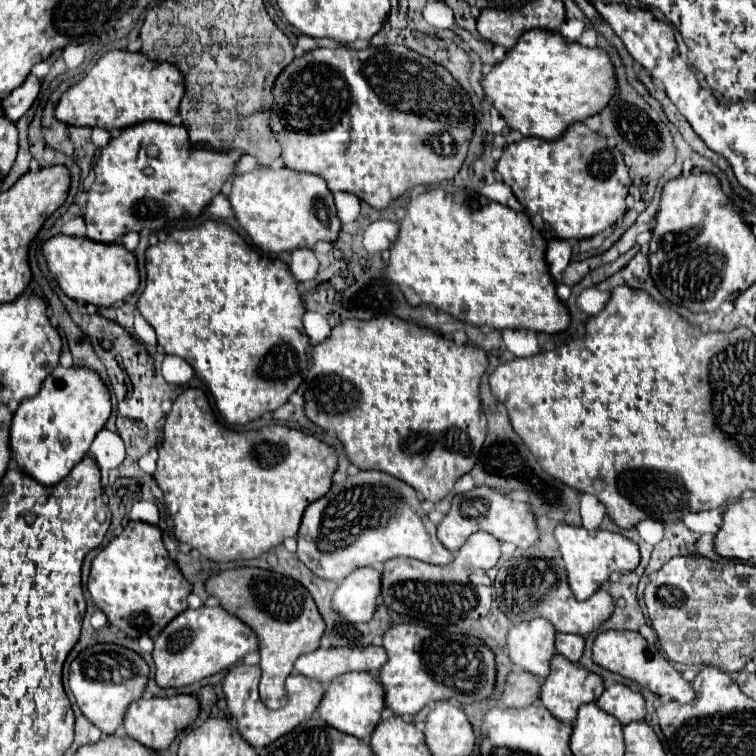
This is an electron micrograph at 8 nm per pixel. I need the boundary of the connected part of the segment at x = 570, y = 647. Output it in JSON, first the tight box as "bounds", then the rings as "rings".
{"bounds":[556,635,584,661],"rings":[[[556,635],[556,653],[564,655],[570,661],[578,661],[584,653],[584,637],[582,635]]]}

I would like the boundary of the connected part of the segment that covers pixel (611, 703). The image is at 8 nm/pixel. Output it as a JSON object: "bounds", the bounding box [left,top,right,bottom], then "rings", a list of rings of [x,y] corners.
{"bounds":[596,685,646,725],"rings":[[[610,685],[596,701],[600,709],[614,715],[622,725],[642,721],[646,717],[646,701],[640,691],[632,691],[628,685]]]}

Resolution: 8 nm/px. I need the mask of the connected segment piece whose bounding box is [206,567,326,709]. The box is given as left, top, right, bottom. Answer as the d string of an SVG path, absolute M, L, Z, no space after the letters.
M256 567L246 569L228 569L220 575L208 579L206 589L210 595L218 597L222 607L244 623L248 623L260 639L260 699L266 707L276 709L282 707L288 699L284 681L294 671L294 661L300 655L312 653L320 647L320 637L324 635L324 619L316 609L316 603L308 589L304 589L298 581L278 575L274 571L264 571Z

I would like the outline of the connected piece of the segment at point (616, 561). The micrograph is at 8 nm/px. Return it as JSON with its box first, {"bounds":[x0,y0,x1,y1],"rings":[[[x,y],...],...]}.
{"bounds":[556,525,640,599],"rings":[[[558,525],[556,531],[556,541],[560,543],[560,553],[562,559],[566,561],[566,571],[568,571],[568,583],[572,587],[572,593],[576,599],[590,599],[598,587],[610,579],[612,573],[620,571],[634,571],[640,563],[640,551],[638,545],[626,539],[620,533],[610,533],[602,529],[584,529],[584,527],[572,527],[572,525]]]}

